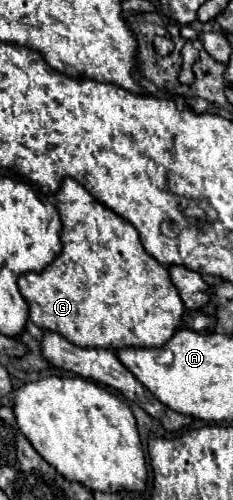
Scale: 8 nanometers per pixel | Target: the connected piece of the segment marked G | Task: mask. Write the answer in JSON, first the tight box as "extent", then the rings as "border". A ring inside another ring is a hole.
{"extent":[19,178,183,348],"border":[[[65,178],[55,192],[55,206],[63,222],[61,254],[41,272],[19,276],[19,292],[29,306],[29,318],[43,330],[59,332],[69,342],[89,348],[121,348],[121,346],[163,346],[181,324],[183,302],[173,286],[167,268],[149,256],[141,244],[137,230],[97,202],[79,182]]]}

